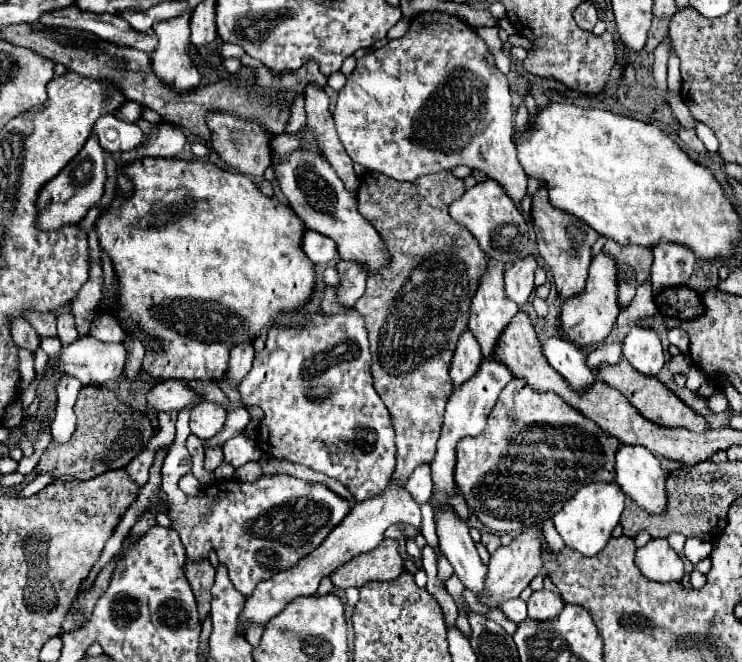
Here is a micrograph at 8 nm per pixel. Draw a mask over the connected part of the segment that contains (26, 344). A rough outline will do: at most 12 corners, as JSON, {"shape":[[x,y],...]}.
{"shape":[[13,320],[15,344],[35,352],[41,344],[27,320]]}

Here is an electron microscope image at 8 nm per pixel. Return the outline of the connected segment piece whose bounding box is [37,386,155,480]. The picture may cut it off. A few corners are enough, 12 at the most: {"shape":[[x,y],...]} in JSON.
{"shape":[[85,386],[77,430],[37,472],[89,480],[127,466],[151,420],[105,386]]}

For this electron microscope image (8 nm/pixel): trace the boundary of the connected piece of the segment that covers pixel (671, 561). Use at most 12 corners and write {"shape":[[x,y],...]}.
{"shape":[[655,538],[635,554],[645,578],[681,582],[683,560],[665,538]]}

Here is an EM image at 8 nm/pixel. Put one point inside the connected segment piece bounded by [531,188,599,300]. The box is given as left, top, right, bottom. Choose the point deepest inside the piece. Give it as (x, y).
(565, 244)

